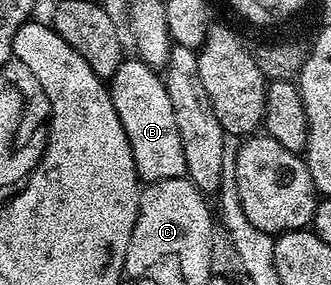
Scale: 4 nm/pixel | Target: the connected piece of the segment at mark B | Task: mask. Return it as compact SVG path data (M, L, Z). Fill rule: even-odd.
M125 59L110 78L110 92L141 182L185 176L188 168L186 155L182 155L182 135L178 131L178 119L174 119L170 95L166 95L163 76L139 59Z

